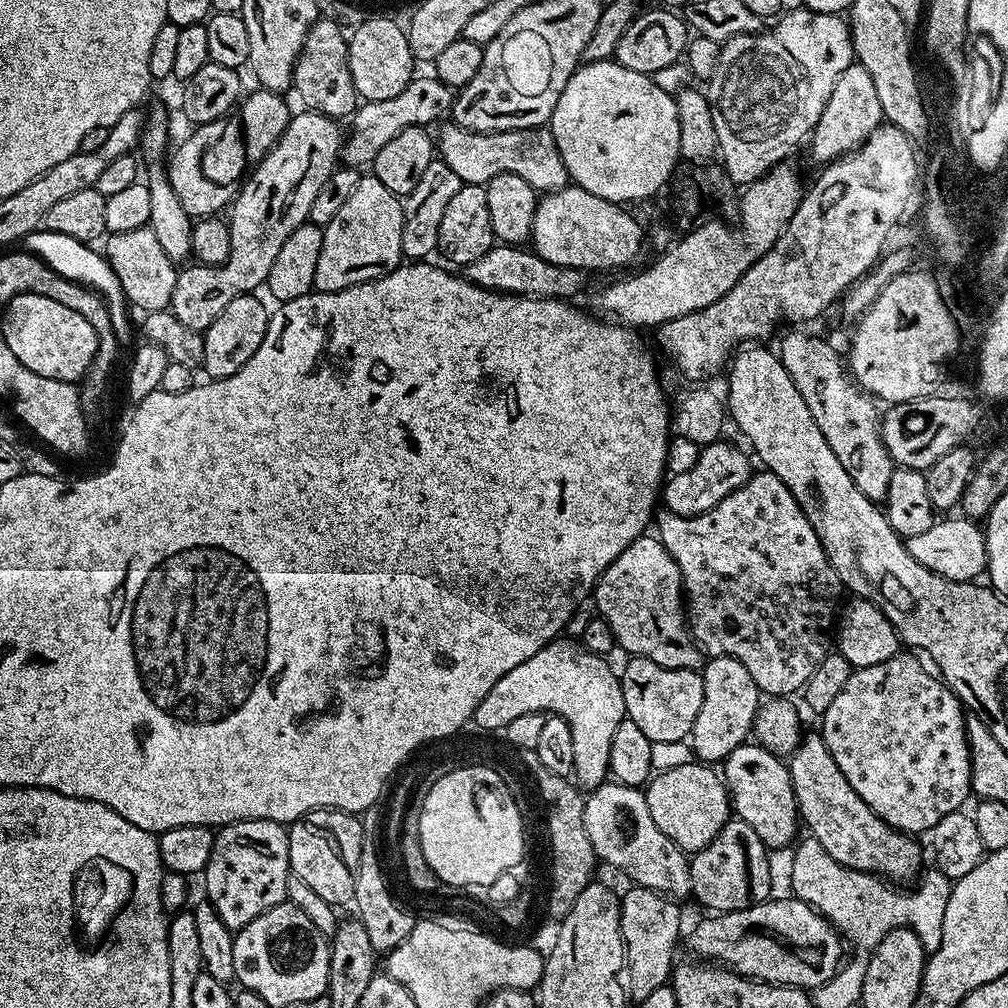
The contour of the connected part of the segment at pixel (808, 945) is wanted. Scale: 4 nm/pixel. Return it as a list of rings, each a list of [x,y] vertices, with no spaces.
[[[769,898],[763,904],[756,904],[746,910],[709,915],[709,920],[702,921],[689,936],[687,933],[686,944],[688,940],[689,950],[696,955],[693,957],[701,961],[719,962],[723,967],[765,984],[788,984],[791,988],[805,990],[823,989],[842,967],[840,955],[843,954],[845,945],[842,943],[840,933],[821,912],[816,911],[806,902],[795,898],[776,899]]]

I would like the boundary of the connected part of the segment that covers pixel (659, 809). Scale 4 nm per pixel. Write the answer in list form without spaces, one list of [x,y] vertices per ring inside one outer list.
[[[691,762],[692,764],[676,764],[665,772],[657,771],[646,785],[650,815],[654,818],[654,825],[662,830],[663,834],[674,841],[688,854],[695,854],[716,837],[722,826],[728,823],[732,812],[732,802],[728,799],[728,788],[724,784],[723,775],[716,772],[715,767],[704,762]]]

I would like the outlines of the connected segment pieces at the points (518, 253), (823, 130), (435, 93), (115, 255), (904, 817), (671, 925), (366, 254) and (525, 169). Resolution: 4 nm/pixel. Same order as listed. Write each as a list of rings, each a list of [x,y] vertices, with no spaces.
[[[497,243],[489,252],[482,254],[478,262],[466,266],[467,279],[486,288],[489,292],[510,292],[514,296],[543,296],[554,300],[576,298],[584,288],[583,268],[563,268],[543,260],[538,253],[524,246]]]
[[[854,62],[849,68],[842,70],[826,102],[826,110],[822,110],[822,118],[810,133],[813,158],[831,162],[856,148],[861,148],[870,138],[872,131],[881,127],[883,120],[882,102],[878,102],[874,78],[870,78],[870,74],[859,62]]]
[[[435,74],[428,76],[417,75],[398,94],[398,98],[382,98],[381,100],[365,100],[357,107],[351,117],[352,129],[347,129],[342,140],[340,160],[349,168],[367,169],[378,158],[382,146],[390,142],[397,134],[407,128],[423,128],[432,126],[439,116],[447,117],[452,110],[454,89],[446,86]]]
[[[151,227],[130,230],[129,232],[118,232],[107,237],[108,251],[106,257],[121,282],[127,303],[133,309],[141,308],[141,313],[162,312],[171,305],[172,295],[174,294],[174,282],[176,281],[177,265],[162,250],[158,238],[154,238]]]
[[[897,654],[891,656],[886,662],[878,662],[878,666],[866,666],[852,671],[850,678],[846,678],[846,686],[842,686],[842,690],[835,696],[834,702],[830,702],[830,706],[822,713],[821,720],[824,721],[818,728],[818,735],[826,742],[826,750],[830,750],[830,758],[834,758],[834,762],[838,762],[838,770],[842,770],[842,774],[846,774],[846,782],[850,782],[854,794],[858,794],[858,798],[862,798],[862,802],[866,802],[866,806],[870,806],[870,810],[874,810],[874,814],[878,814],[878,818],[882,818],[891,828],[897,828],[900,832],[928,834],[936,823],[942,821],[942,818],[951,812],[959,812],[965,807],[964,799],[972,792],[972,759],[968,749],[966,712],[960,699],[948,689],[943,679],[937,678],[931,671],[928,673],[924,669],[925,661],[919,655],[908,655],[912,656]]]
[[[637,886],[629,887],[628,893],[623,893],[620,896],[620,929],[622,930],[622,938],[624,939],[624,962],[626,965],[626,992],[629,997],[633,996],[633,1001],[640,1001],[642,998],[646,998],[653,990],[658,990],[658,986],[662,986],[663,984],[668,984],[672,970],[674,967],[674,961],[677,959],[676,956],[676,943],[681,943],[682,940],[682,932],[680,936],[680,908],[681,905],[677,903],[677,901],[673,899],[669,899],[665,895],[660,895],[660,893],[652,891],[649,888],[642,888]]]
[[[371,174],[361,175],[358,187],[350,199],[342,205],[342,210],[334,214],[329,224],[323,225],[322,254],[318,254],[318,270],[314,270],[314,288],[318,292],[341,292],[350,286],[365,284],[390,274],[400,267],[404,251],[402,250],[402,218],[404,205],[401,197],[396,196],[378,178]]]
[[[448,122],[440,136],[438,132],[438,156],[450,166],[450,170],[454,170],[454,174],[458,174],[461,184],[487,186],[490,178],[498,174],[518,174],[518,178],[526,178],[537,193],[547,194],[557,192],[570,180],[548,126],[505,132],[471,132],[461,124]]]

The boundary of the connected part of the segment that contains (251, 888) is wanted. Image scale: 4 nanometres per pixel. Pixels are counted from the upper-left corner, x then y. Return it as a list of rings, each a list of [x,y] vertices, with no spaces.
[[[239,820],[225,824],[216,832],[210,862],[206,862],[202,879],[207,903],[214,906],[226,926],[238,930],[258,914],[288,900],[290,869],[284,865],[284,847],[288,828],[279,820]]]

